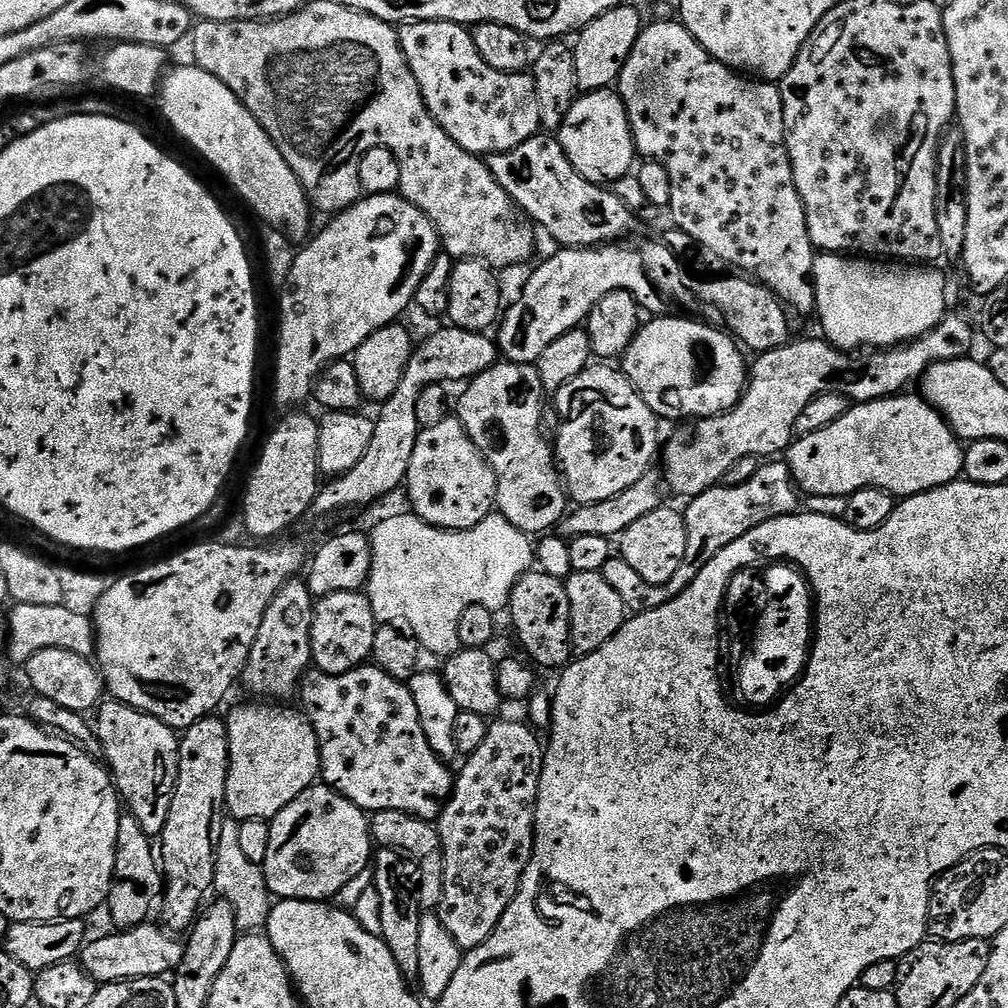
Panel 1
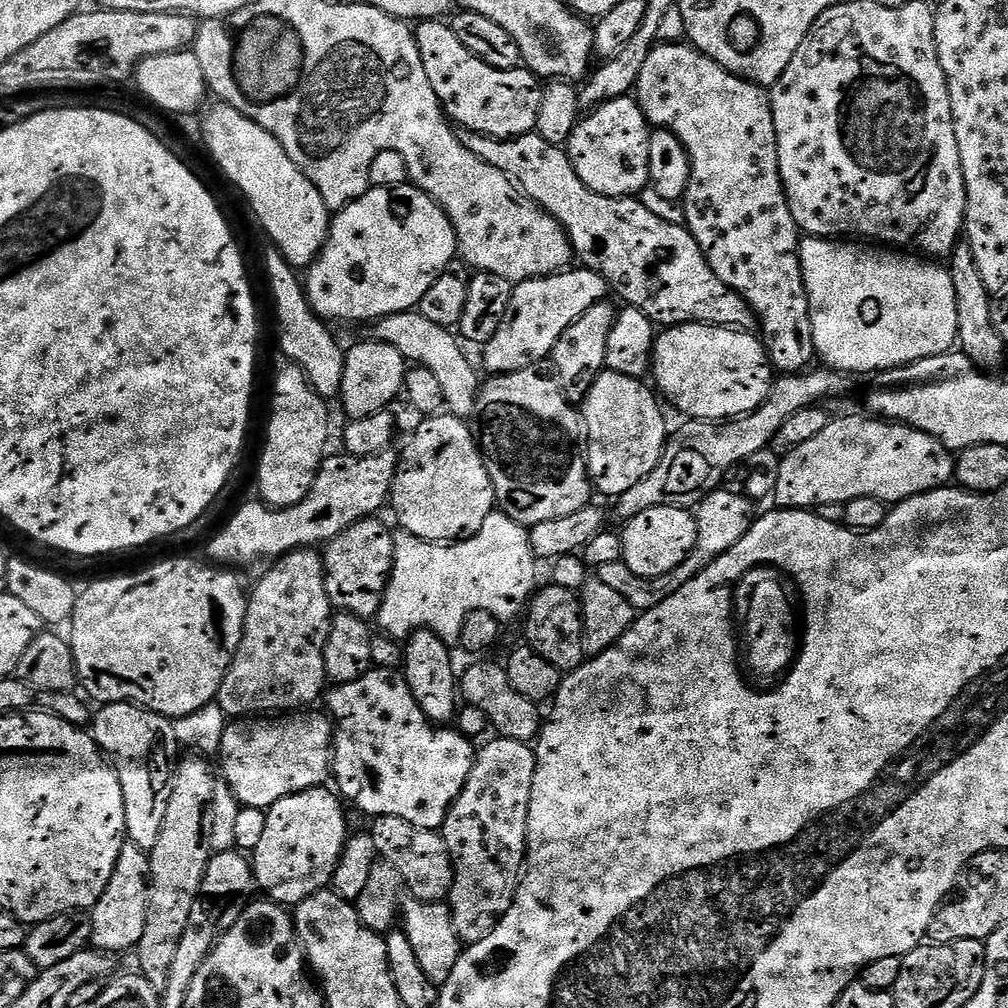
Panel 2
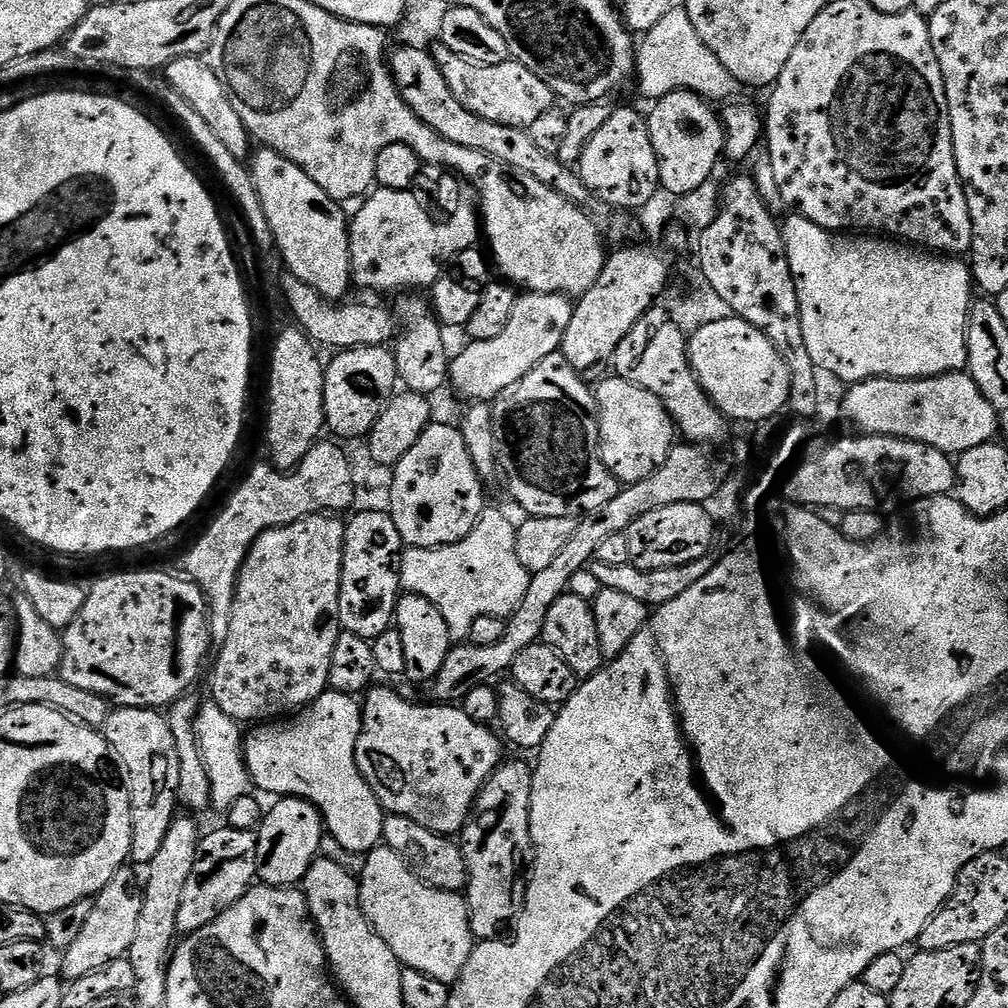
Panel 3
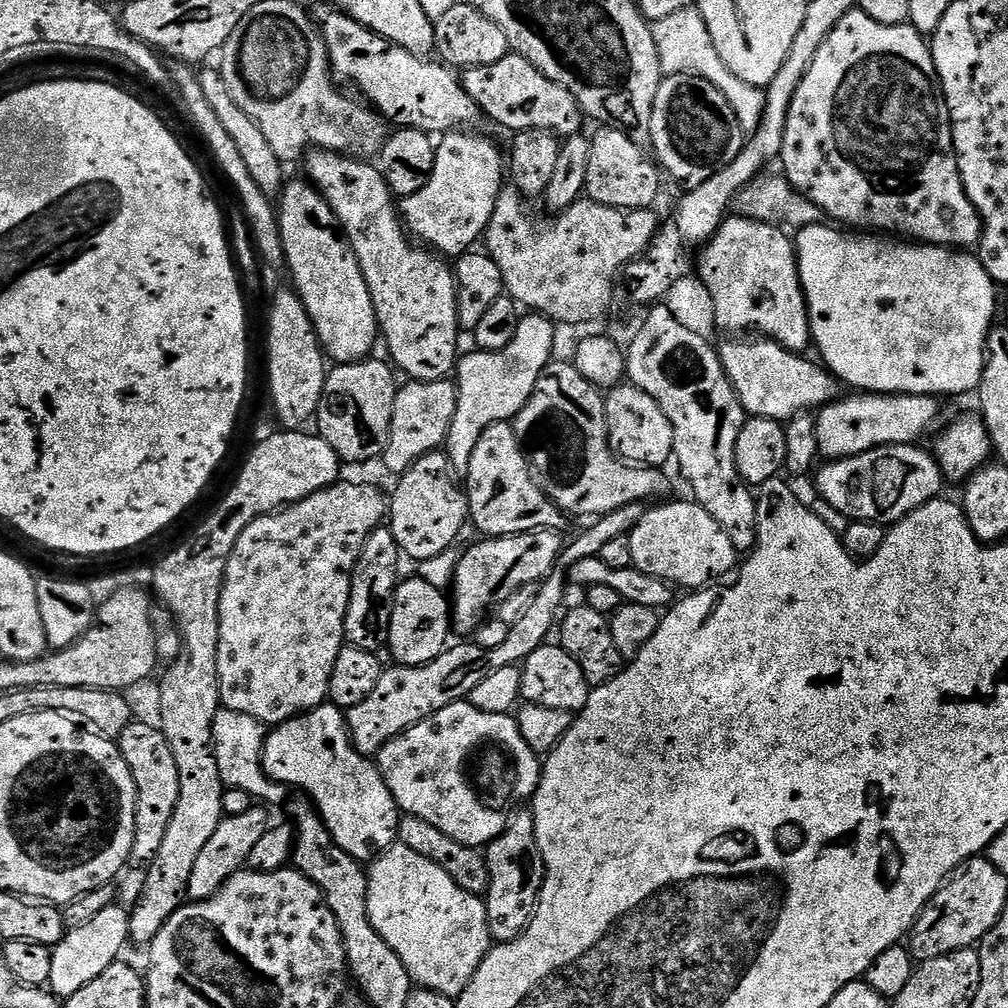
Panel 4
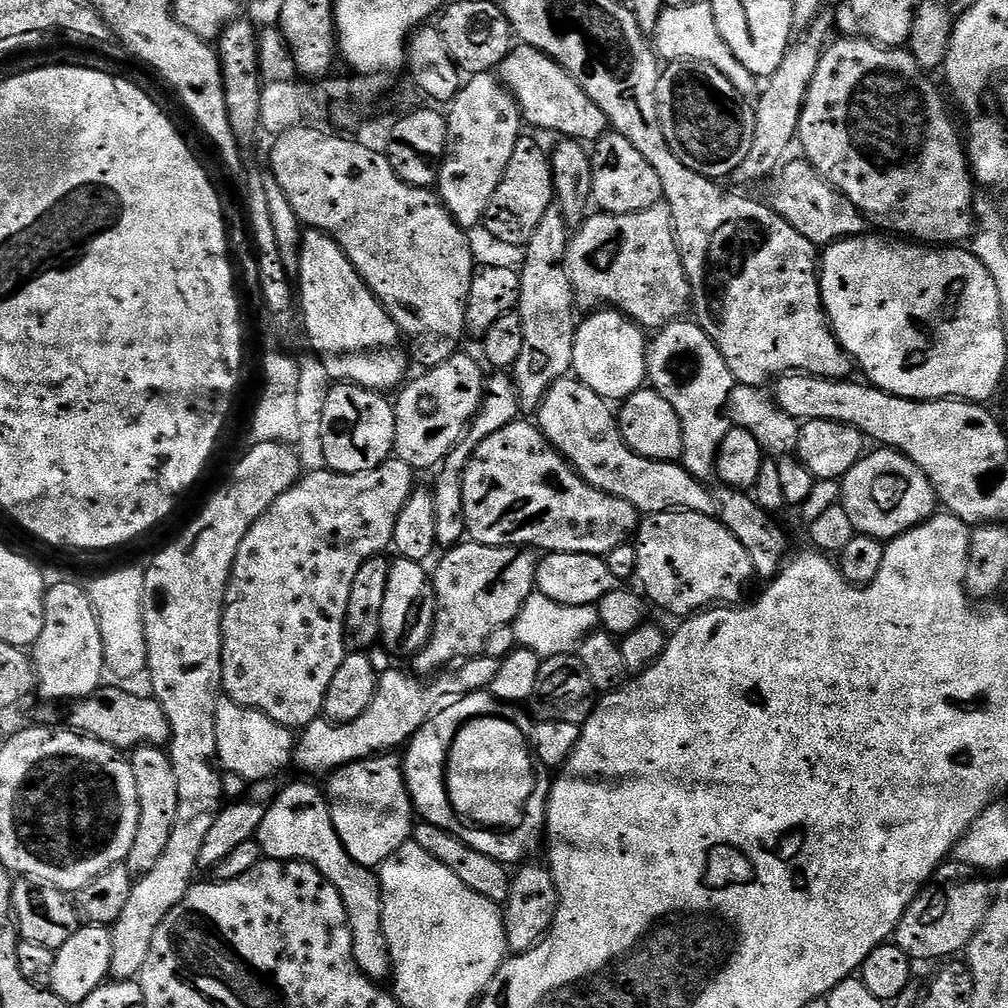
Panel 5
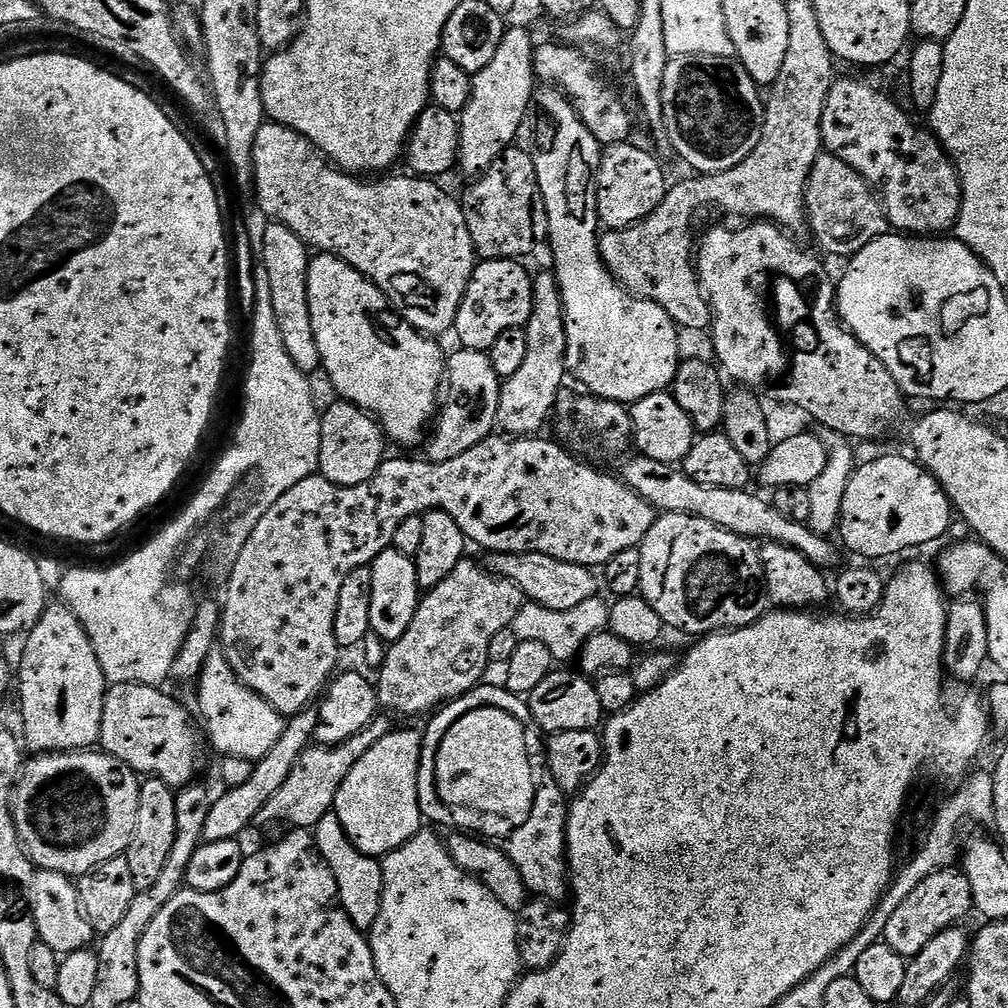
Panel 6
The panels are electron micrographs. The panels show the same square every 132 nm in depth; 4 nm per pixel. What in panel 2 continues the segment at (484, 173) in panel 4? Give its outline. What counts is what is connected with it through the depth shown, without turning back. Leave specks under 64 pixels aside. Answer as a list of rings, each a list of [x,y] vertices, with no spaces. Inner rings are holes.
[[[411,182],[396,188],[369,187],[365,196],[347,204],[331,217],[324,249],[306,272],[309,304],[321,320],[345,320],[348,324],[367,325],[390,314],[410,312],[457,256],[454,226],[431,196]]]

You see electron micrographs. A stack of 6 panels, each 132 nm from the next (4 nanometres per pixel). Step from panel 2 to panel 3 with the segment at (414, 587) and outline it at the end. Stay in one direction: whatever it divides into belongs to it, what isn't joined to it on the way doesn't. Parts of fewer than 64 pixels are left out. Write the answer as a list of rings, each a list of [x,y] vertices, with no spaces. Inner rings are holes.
[[[485,507],[480,520],[462,538],[441,548],[405,547],[400,557],[400,586],[405,593],[434,602],[446,618],[448,633],[453,641],[467,641],[470,626],[483,616],[511,617],[526,598],[532,581],[526,566],[520,561],[518,528],[504,512]]]

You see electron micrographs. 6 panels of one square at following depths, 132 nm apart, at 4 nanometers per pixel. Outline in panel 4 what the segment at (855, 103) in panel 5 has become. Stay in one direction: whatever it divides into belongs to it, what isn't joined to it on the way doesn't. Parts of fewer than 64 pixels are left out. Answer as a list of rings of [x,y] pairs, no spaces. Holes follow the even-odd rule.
[[[853,10],[844,15],[842,22],[838,22],[838,26],[834,26],[830,38],[822,42],[822,50],[814,54],[814,62],[810,62],[810,70],[806,70],[806,78],[802,78],[802,86],[798,86],[798,94],[794,96],[794,102],[790,104],[784,146],[778,160],[779,163],[784,163],[782,172],[789,182],[803,196],[810,198],[810,202],[814,202],[814,206],[818,206],[825,217],[833,216],[834,219],[841,220],[841,222],[836,221],[841,225],[851,226],[856,230],[875,230],[880,234],[895,234],[897,237],[907,238],[912,242],[934,244],[941,248],[968,250],[979,245],[982,225],[980,216],[976,213],[976,207],[972,205],[964,189],[955,150],[956,147],[952,141],[950,110],[946,106],[942,82],[938,78],[932,49],[925,33],[919,32],[908,22],[883,24],[870,18],[870,14],[862,10]]]

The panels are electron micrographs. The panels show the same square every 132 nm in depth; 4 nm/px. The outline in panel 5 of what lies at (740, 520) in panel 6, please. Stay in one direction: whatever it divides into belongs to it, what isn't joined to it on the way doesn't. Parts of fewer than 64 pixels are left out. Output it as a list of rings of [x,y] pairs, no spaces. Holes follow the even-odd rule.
[[[565,378],[554,382],[539,408],[534,413],[535,423],[544,434],[544,439],[571,464],[573,470],[590,486],[630,502],[637,512],[651,514],[654,512],[697,512],[707,516],[716,516],[716,497],[707,483],[700,481],[684,468],[683,464],[670,460],[651,460],[632,452],[628,443],[622,438],[617,417],[610,409],[609,401],[594,394],[579,380]]]

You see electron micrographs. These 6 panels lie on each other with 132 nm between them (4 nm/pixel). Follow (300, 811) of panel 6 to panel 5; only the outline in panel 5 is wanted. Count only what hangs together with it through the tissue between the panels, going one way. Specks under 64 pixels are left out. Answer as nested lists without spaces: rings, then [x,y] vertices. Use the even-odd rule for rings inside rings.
[[[481,654],[433,675],[429,680],[417,678],[408,670],[399,672],[398,669],[392,668],[389,672],[381,671],[374,702],[370,702],[370,706],[366,706],[366,710],[362,710],[362,714],[358,714],[354,722],[334,724],[331,720],[321,718],[302,729],[296,736],[292,764],[312,776],[324,778],[339,768],[345,768],[347,764],[403,749],[413,734],[449,698],[459,698],[468,696],[471,692],[491,689],[499,665],[500,661]]]

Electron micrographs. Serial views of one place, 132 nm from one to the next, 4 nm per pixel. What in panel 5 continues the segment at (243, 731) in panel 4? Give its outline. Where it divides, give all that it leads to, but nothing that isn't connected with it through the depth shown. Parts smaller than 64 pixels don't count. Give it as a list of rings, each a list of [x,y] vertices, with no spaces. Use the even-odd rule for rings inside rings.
[[[222,698],[216,703],[216,725],[218,726],[216,759],[224,772],[238,774],[238,778],[255,782],[272,780],[284,767],[292,764],[292,751],[296,748],[293,729],[274,722],[266,714]]]

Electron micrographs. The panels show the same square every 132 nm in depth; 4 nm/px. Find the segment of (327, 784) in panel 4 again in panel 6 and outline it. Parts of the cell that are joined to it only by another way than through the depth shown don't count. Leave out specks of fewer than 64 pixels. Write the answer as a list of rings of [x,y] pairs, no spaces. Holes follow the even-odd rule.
[[[397,727],[382,742],[374,742],[354,770],[346,774],[346,782],[338,790],[334,809],[342,830],[362,850],[362,854],[383,858],[398,850],[421,831],[422,817],[418,798],[418,778],[422,758],[423,735],[412,728]]]

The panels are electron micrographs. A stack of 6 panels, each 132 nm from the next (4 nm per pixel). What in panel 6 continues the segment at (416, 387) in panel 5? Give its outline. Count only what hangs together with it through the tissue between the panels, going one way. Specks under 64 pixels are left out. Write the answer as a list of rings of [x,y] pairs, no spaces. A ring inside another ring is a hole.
[[[457,347],[455,351],[446,360],[446,395],[434,420],[436,437],[433,440],[431,437],[426,444],[427,459],[434,462],[450,462],[450,458],[466,454],[466,450],[478,446],[478,442],[493,435],[498,428],[496,419],[502,381],[494,370],[494,362],[490,362],[487,352],[461,347]]]

